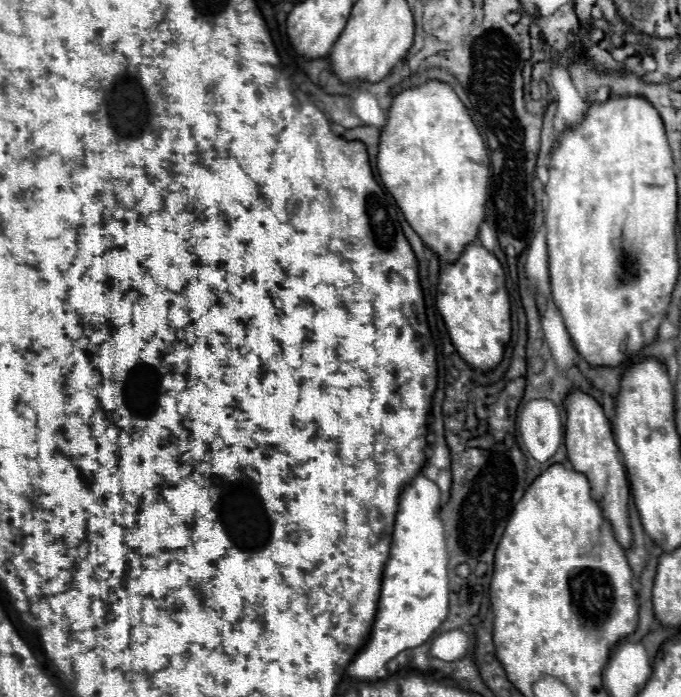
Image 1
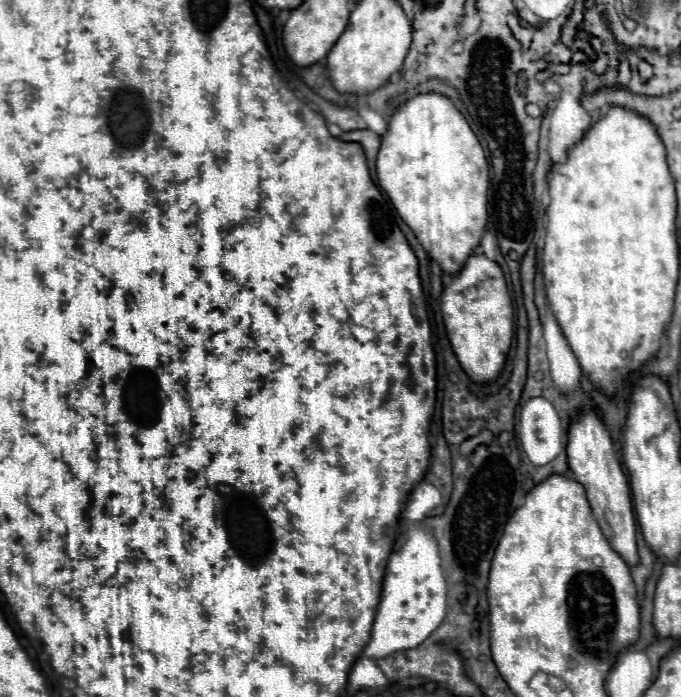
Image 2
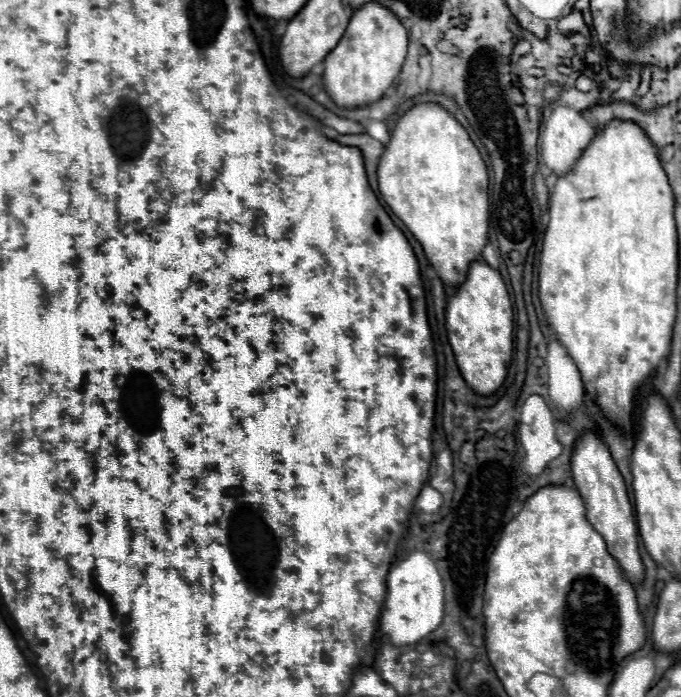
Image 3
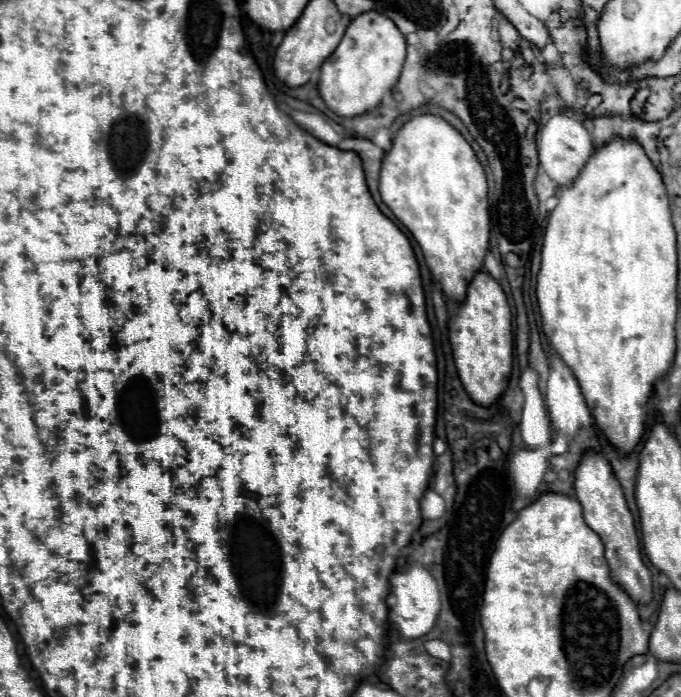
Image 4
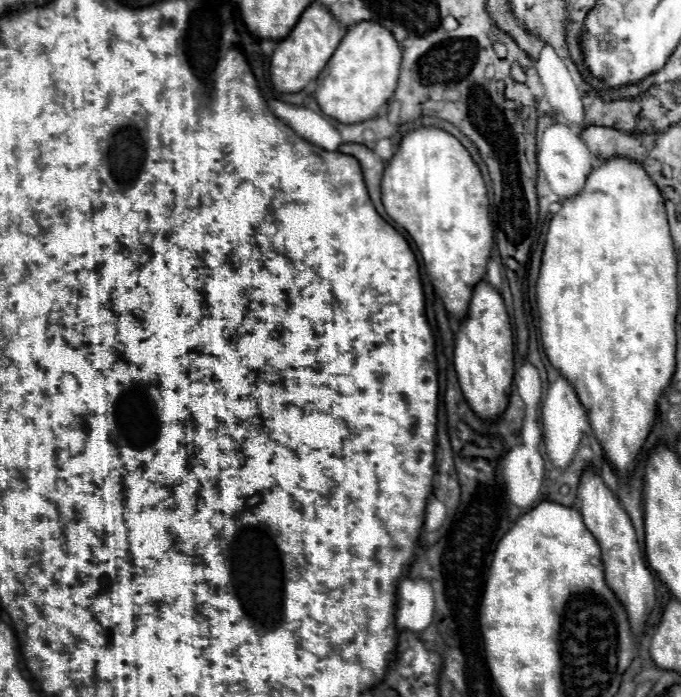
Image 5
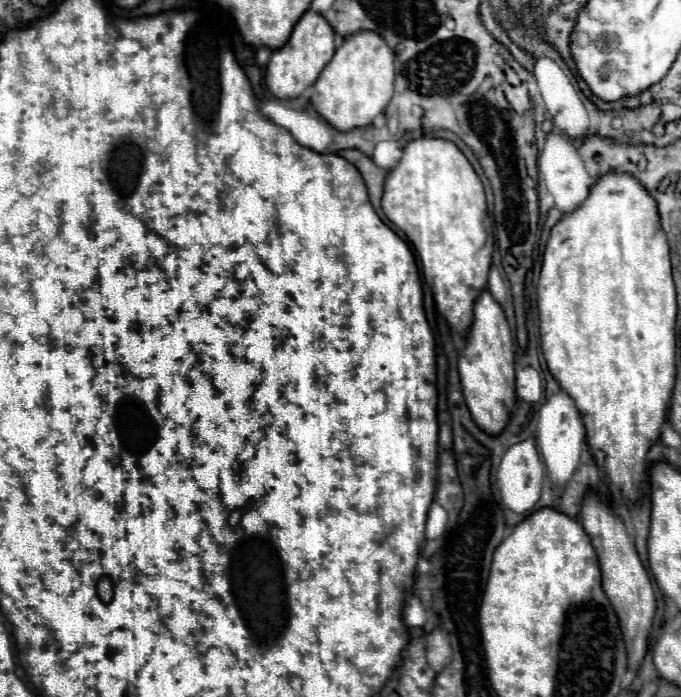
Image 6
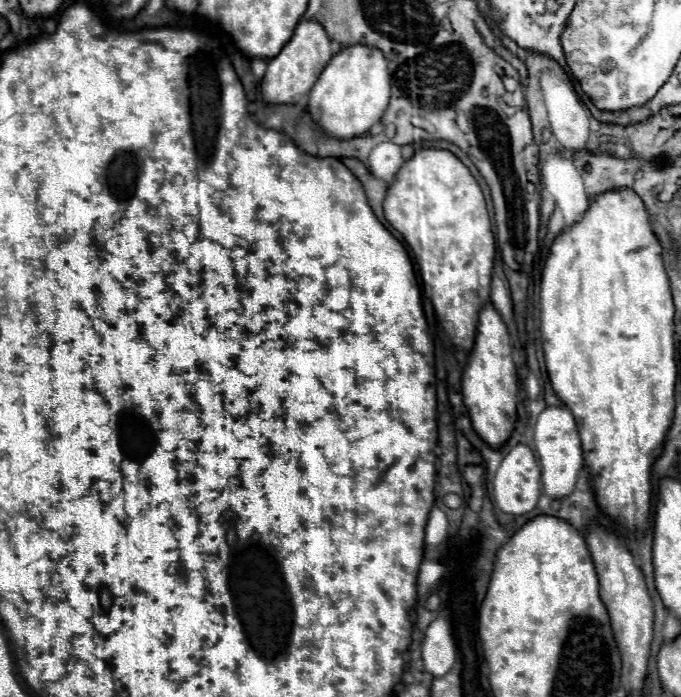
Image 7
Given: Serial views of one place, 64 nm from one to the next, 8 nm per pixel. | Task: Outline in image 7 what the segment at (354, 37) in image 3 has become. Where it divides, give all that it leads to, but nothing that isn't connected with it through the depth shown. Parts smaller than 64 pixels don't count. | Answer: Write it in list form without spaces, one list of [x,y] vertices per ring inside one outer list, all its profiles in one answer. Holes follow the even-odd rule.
[[[348,46],[340,50],[322,70],[308,96],[308,112],[322,134],[336,140],[364,136],[376,122],[382,120],[390,100],[388,62],[380,50],[366,46]]]

